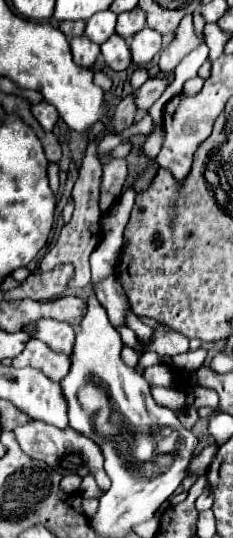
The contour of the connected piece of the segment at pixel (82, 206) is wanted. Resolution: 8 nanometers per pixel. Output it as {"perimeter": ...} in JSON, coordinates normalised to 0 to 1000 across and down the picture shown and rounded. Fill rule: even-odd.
{"perimeter":[[[399,262],[365,284],[348,318],[339,318],[339,333],[322,336],[313,348],[313,377],[322,377],[322,396],[313,407],[270,422],[245,452],[219,459],[219,467],[176,481],[176,507],[219,504],[227,496],[262,493],[262,489],[305,489],[322,496],[322,511],[296,526],[296,535],[356,535],[386,528],[391,502],[382,480],[391,467],[425,455],[433,448],[433,388],[425,388],[425,351],[433,351],[433,299],[416,292],[416,266]]]}

